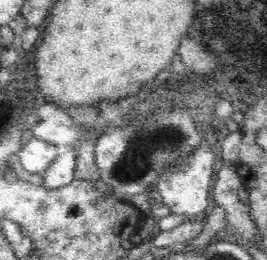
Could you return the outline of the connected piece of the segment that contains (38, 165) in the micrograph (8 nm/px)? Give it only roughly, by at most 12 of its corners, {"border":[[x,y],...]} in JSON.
{"border":[[32,136],[18,155],[24,171],[44,176],[56,146]]}

